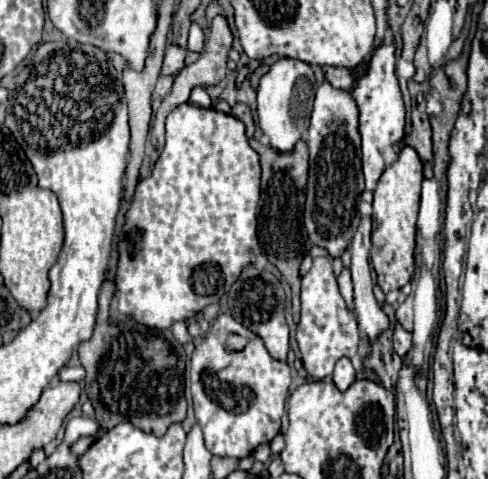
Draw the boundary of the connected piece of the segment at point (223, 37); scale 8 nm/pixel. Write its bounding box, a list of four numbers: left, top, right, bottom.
[152,15,232,149]

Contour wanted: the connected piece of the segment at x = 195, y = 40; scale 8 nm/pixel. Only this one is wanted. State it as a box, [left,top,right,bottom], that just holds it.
[188,23,204,53]

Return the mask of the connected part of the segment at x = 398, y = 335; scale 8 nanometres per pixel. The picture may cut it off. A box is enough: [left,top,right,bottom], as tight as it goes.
[394,323,412,357]

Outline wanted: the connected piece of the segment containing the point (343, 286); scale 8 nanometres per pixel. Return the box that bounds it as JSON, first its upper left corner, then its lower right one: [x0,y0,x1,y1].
[338,269,354,309]

